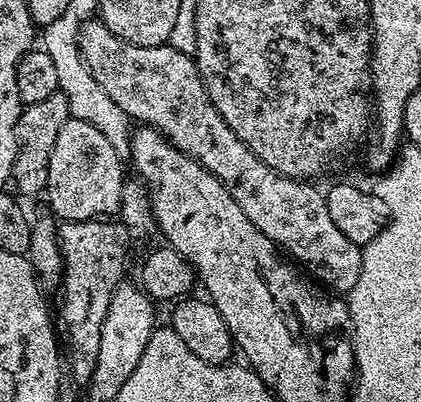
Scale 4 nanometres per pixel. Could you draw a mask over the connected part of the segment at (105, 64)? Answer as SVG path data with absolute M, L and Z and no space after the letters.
M98 16L90 17L82 23L79 28L78 44L80 56L83 58L88 72L92 74L96 84L100 84L105 95L117 107L122 108L130 120L144 126L153 126L170 141L171 146L184 152L204 168L208 168L208 172L212 172L212 176L216 176L216 180L220 180L220 184L224 184L224 188L228 188L232 200L236 200L236 204L240 204L244 216L248 216L248 220L252 220L252 224L256 224L256 228L260 228L260 232L264 232L264 236L268 236L268 240L272 240L279 251L285 252L287 255L290 253L289 257L299 267L307 266L311 270L309 273L323 287L329 288L331 291L349 292L356 284L356 280L360 280L363 264L362 247L352 244L352 240L348 240L348 236L344 236L344 232L340 232L340 228L336 228L332 215L328 213L325 193L321 189L318 191L314 187L317 185L311 184L309 181L285 178L282 174L277 174L246 147L244 140L240 140L236 136L236 132L232 132L232 128L228 128L228 124L224 124L224 120L220 116L220 112L216 112L212 100L208 100L204 80L200 80L198 66L187 51L177 50L168 44L165 46L128 44L117 38Z

